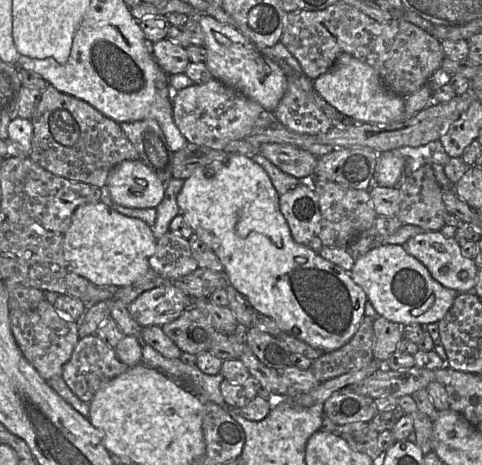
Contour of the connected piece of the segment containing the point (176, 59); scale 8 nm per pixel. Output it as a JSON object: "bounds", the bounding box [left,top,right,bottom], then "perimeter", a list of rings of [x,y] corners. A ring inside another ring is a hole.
{"bounds":[151,38,190,76],"perimeter":[[[168,38],[151,44],[151,51],[159,67],[169,76],[183,74],[190,63],[186,48]]]}

